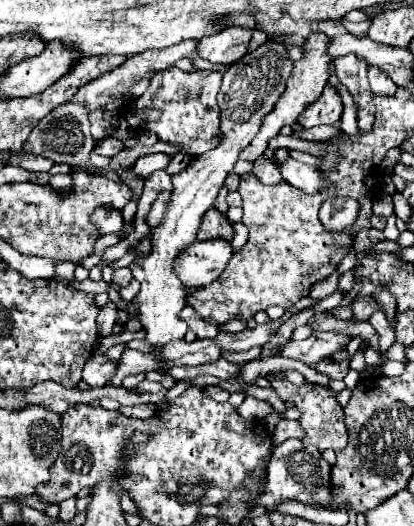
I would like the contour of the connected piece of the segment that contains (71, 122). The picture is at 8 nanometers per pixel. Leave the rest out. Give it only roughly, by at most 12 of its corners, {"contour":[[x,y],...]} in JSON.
{"contour":[[67,102],[29,134],[25,152],[89,164],[85,104]]}

